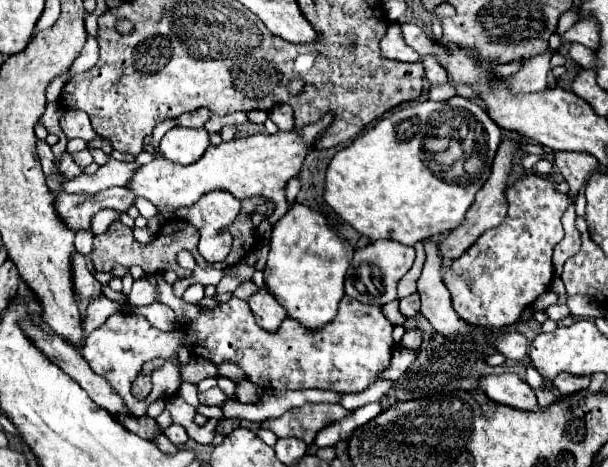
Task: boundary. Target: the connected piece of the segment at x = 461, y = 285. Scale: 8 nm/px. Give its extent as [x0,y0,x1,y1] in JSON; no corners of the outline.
[442,174,570,328]

